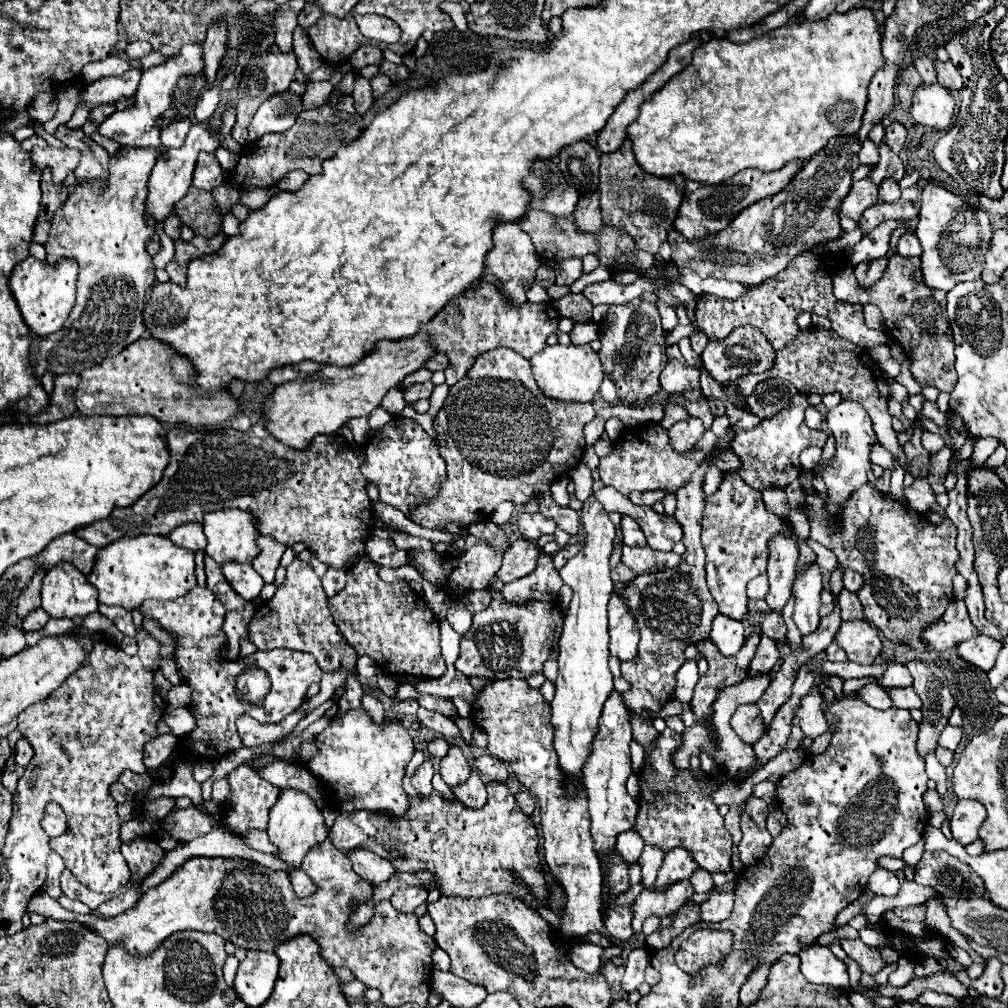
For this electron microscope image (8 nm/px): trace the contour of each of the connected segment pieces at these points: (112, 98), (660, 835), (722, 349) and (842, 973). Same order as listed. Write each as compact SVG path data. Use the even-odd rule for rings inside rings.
M130 68L124 76L110 76L110 78L100 78L94 84L86 86L80 94L80 102L90 104L92 108L98 104L106 102L116 102L120 98L128 98L136 92L138 82L140 82L140 70Z
M666 728L652 742L652 748L646 748L646 758L638 772L640 812L632 830L642 836L644 844L658 846L662 852L670 852L672 848L680 846L686 848L702 870L728 872L732 868L732 836L724 826L724 818L718 814L718 806L712 802L718 782L710 778L698 780L692 770L678 770L672 764L672 758L680 744L682 734Z
M740 326L740 328L732 330L724 340L716 340L716 342L710 340L704 354L702 354L702 364L714 376L714 380L718 380L720 384L726 384L728 380L736 380L744 374L756 372L756 368L762 368L762 372L772 368L774 350L768 344L766 336L758 328Z
M816 942L804 948L804 952L800 952L798 956L800 956L800 972L804 974L806 980L846 990L850 988L846 966L830 952L830 948Z

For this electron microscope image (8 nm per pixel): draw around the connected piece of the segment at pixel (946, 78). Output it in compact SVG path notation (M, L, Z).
M936 60L936 72L938 72L938 82L950 92L958 92L962 88L962 76L958 74L956 66L950 60L948 62Z

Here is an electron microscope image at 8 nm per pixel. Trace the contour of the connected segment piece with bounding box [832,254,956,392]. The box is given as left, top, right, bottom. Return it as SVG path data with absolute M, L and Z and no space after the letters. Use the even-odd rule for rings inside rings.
M900 254L890 256L890 264L882 278L868 288L856 284L852 268L838 268L832 272L834 296L844 302L874 304L884 314L884 330L894 338L910 356L910 372L916 382L924 386L936 386L940 392L950 392L956 384L954 370L954 340L946 314L946 292L928 288L920 278L920 260Z

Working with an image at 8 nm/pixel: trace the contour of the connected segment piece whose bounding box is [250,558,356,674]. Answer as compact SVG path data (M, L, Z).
M294 558L294 562L286 568L286 578L280 584L278 592L256 610L250 622L250 640L254 644L256 634L258 634L258 646L262 650L288 648L310 652L324 670L344 668L350 674L356 674L356 652L352 646L348 646L348 642L344 642L332 620L332 612L328 608L328 596L322 590L320 578L314 574L310 564L298 558Z

